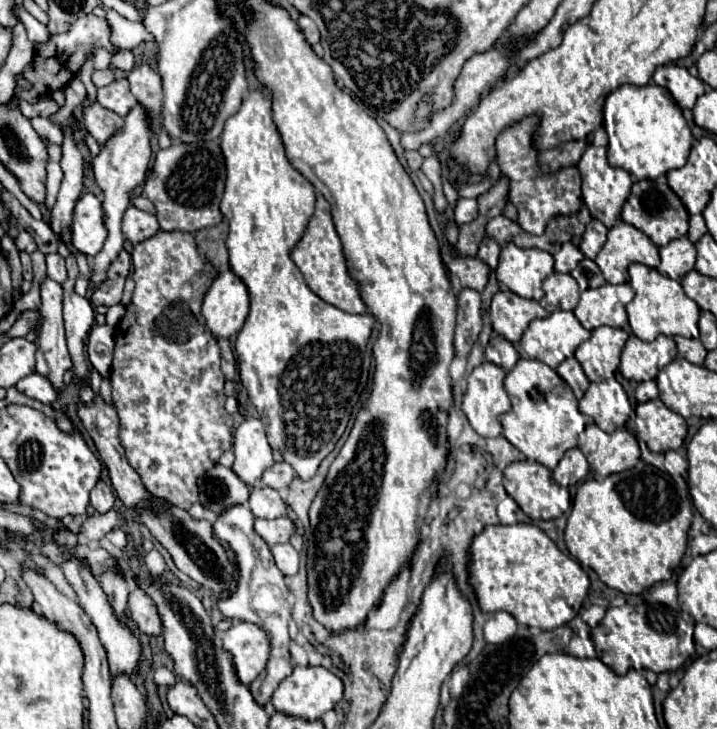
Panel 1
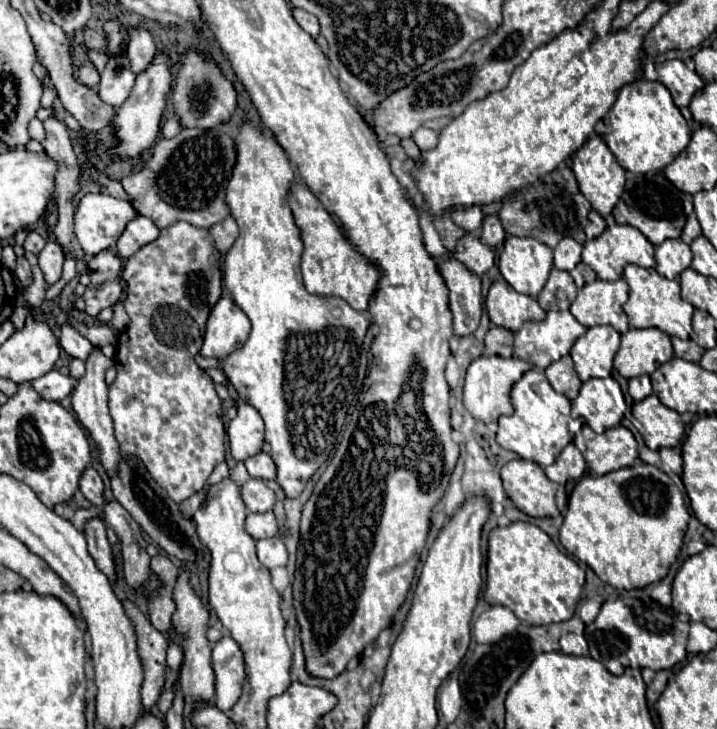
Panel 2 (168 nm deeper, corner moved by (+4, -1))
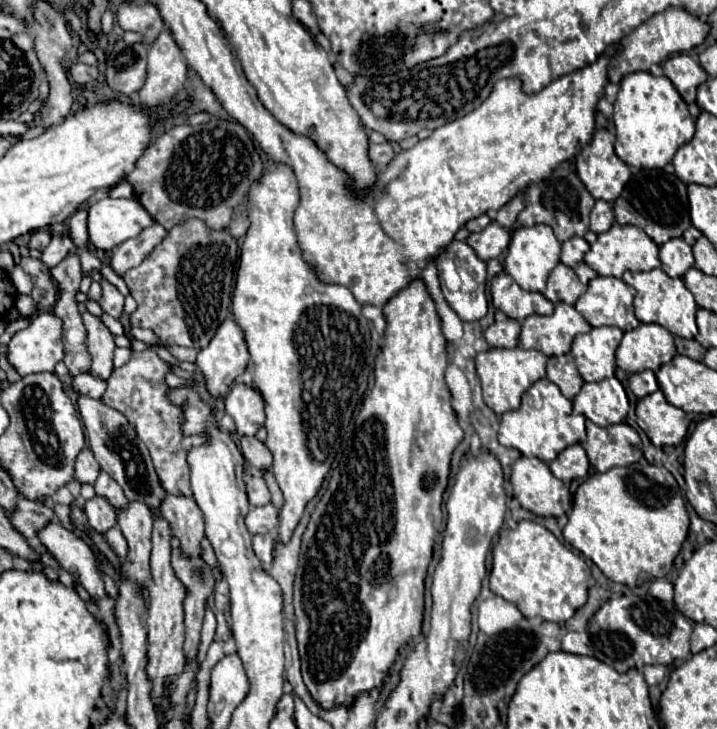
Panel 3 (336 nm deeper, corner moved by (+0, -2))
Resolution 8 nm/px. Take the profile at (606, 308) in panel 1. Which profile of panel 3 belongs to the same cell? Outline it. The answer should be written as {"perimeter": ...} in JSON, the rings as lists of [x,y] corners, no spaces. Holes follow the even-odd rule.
{"perimeter":[[[595,277],[589,289],[575,303],[575,309],[593,327],[615,325],[621,331],[631,331],[639,325],[633,313],[633,289],[615,277]]]}

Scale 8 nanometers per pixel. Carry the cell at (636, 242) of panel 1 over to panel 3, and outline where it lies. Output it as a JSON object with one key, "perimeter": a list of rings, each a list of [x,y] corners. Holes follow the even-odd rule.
{"perimeter":[[[613,225],[607,233],[601,233],[597,241],[591,245],[589,253],[585,255],[585,263],[595,269],[599,275],[611,275],[621,277],[625,271],[651,271],[655,267],[661,267],[661,261],[657,257],[659,247],[649,239],[649,235],[643,229],[637,229],[633,225]]]}

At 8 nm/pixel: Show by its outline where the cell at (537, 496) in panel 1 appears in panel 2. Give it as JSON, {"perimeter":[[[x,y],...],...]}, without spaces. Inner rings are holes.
{"perimeter":[[[511,460],[503,466],[501,470],[501,478],[503,478],[503,488],[507,492],[507,496],[515,502],[515,506],[525,512],[527,516],[533,516],[533,518],[545,518],[545,516],[559,516],[559,511],[562,512],[567,507],[568,495],[564,487],[560,487],[557,491],[557,484],[553,484],[543,468],[537,464],[537,462],[531,462],[531,460]]]}

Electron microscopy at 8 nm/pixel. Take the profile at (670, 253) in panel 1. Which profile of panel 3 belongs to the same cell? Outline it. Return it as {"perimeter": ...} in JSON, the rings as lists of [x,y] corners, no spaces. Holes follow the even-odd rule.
{"perimeter":[[[681,237],[661,245],[659,247],[659,259],[663,263],[663,271],[669,277],[683,277],[683,273],[693,267],[691,247]]]}

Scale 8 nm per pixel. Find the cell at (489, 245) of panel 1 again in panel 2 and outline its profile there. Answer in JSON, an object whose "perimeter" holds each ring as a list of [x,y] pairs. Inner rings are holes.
{"perimeter":[[[497,214],[485,218],[485,222],[483,222],[483,226],[481,226],[481,232],[479,232],[479,238],[481,238],[481,242],[487,244],[491,250],[497,250],[499,244],[503,244],[505,232],[503,232],[503,228],[501,228],[501,222],[497,220]]]}

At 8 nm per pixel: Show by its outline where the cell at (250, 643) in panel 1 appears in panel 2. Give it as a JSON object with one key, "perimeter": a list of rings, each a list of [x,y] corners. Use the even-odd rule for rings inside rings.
{"perimeter":[[[223,636],[213,648],[217,708],[231,710],[241,696],[245,682],[245,656],[231,636]]]}

